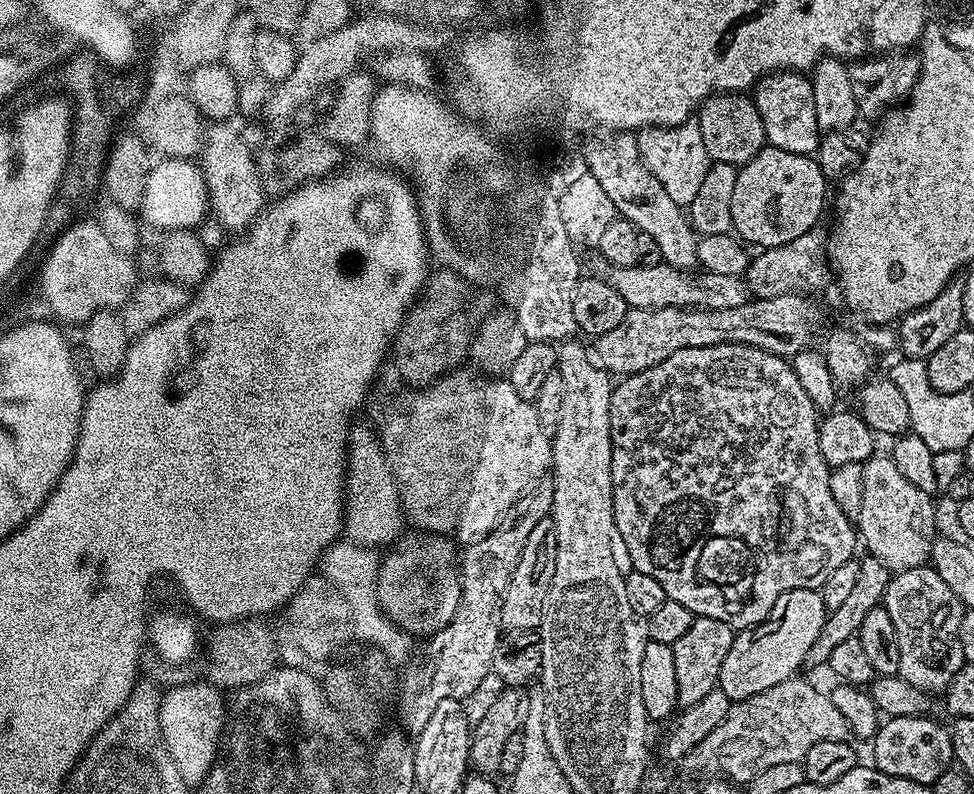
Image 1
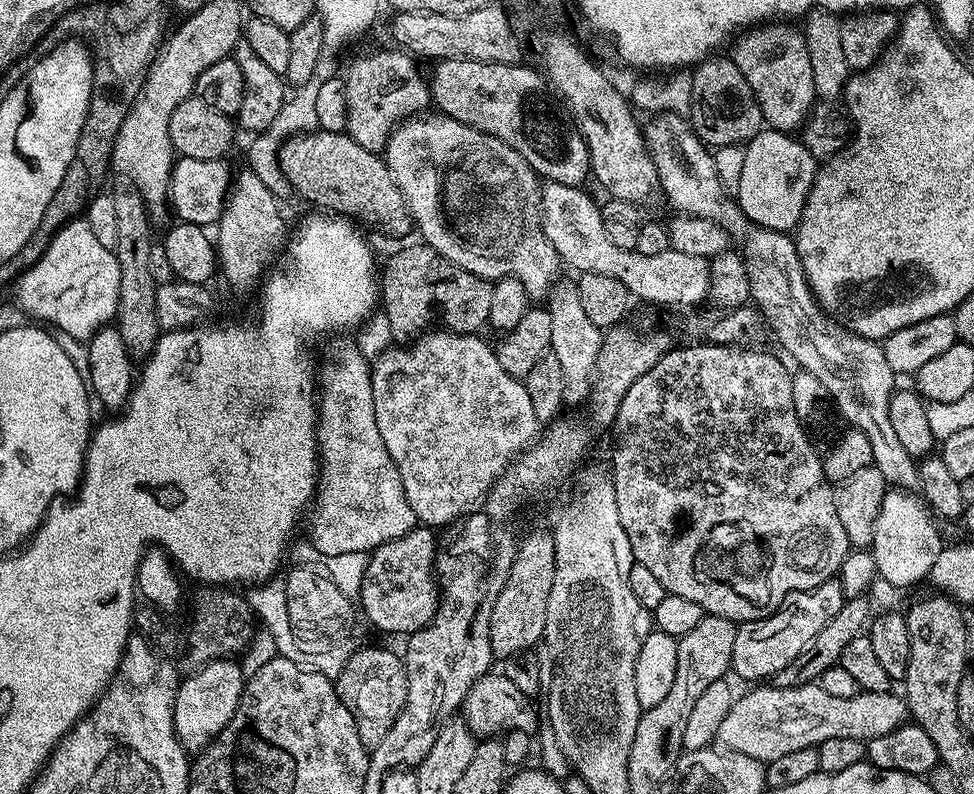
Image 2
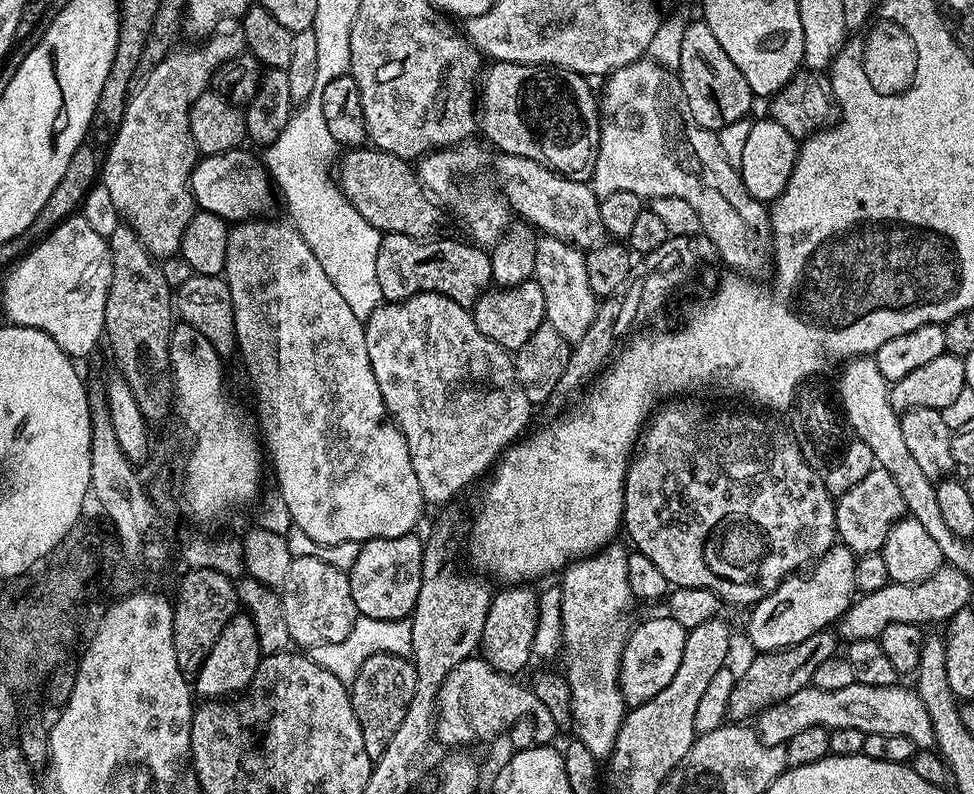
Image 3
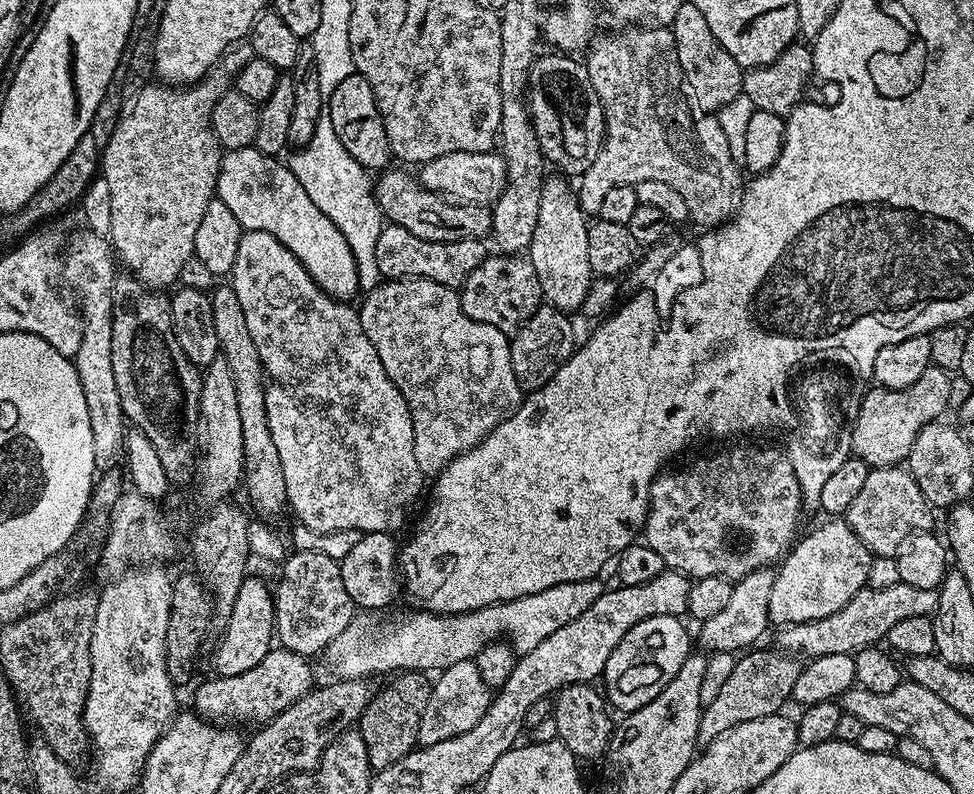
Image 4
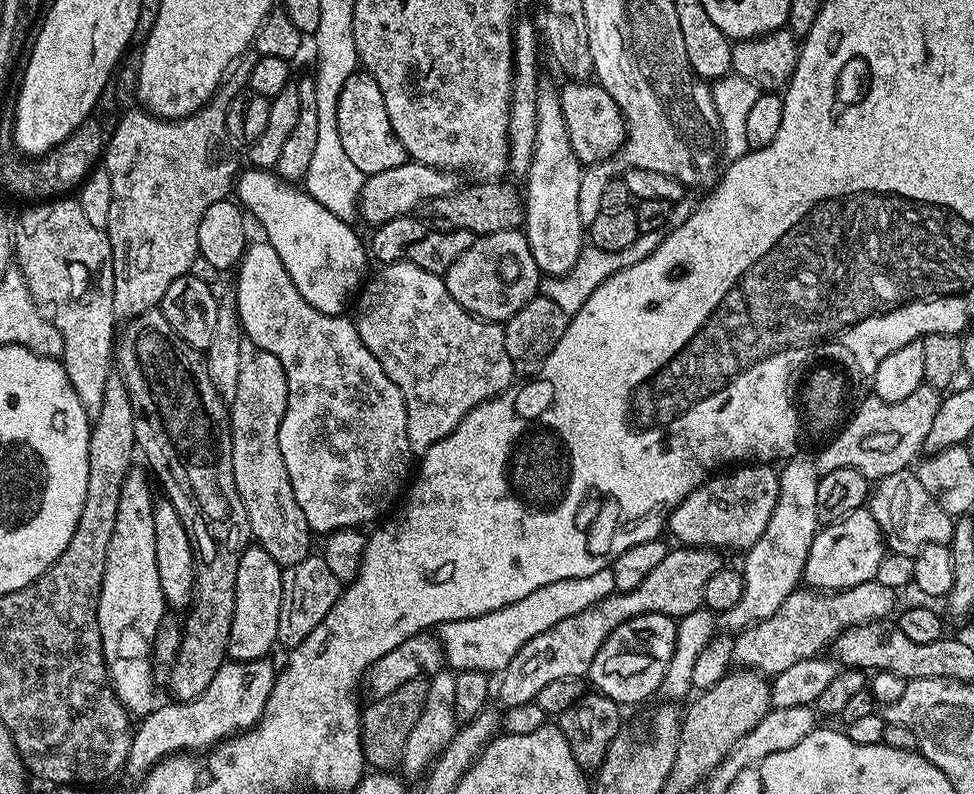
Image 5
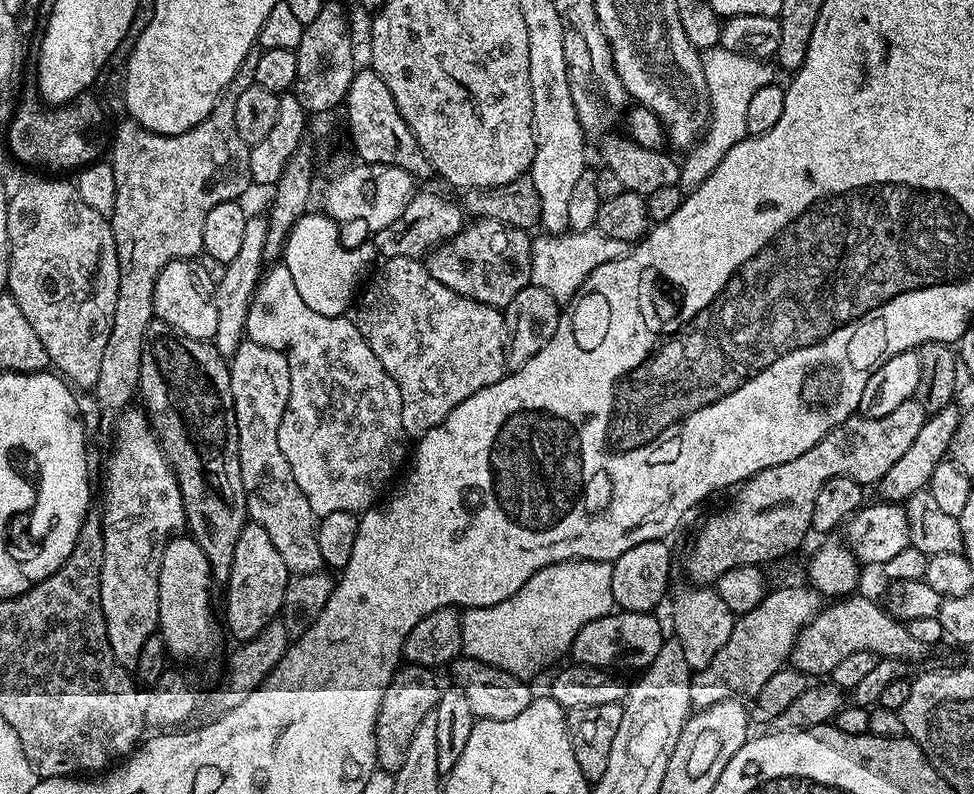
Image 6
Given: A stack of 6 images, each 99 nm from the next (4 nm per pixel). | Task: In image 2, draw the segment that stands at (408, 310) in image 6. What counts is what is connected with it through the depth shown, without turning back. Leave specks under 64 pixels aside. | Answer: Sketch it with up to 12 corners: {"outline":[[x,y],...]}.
{"outline":[[467,332],[370,371],[421,525],[455,525],[537,439],[524,381]]}

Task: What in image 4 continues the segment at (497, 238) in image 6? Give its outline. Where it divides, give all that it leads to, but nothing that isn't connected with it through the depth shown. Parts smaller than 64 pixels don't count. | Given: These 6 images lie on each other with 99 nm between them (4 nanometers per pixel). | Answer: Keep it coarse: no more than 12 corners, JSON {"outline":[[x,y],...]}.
{"outline":[[524,254],[485,255],[458,289],[474,322],[515,333],[541,307]]}

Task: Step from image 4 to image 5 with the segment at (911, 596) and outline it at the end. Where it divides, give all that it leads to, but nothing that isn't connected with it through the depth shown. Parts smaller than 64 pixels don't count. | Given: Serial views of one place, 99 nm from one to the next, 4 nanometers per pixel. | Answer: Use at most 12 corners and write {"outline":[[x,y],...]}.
{"outline":[[877,580],[791,592],[732,641],[769,678],[819,657],[854,626],[893,615]]}

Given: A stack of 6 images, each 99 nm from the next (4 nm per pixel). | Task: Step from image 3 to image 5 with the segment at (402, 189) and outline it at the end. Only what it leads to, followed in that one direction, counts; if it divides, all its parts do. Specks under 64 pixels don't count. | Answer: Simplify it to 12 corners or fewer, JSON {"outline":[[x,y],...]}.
{"outline":[[472,182],[423,205],[440,232],[516,230],[525,197],[504,182]]}

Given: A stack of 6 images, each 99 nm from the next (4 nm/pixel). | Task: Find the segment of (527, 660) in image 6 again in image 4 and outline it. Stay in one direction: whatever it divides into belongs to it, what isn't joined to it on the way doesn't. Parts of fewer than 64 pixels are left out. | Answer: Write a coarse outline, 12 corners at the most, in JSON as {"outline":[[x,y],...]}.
{"outline":[[566,582],[473,612],[412,610],[381,632],[354,618],[326,649],[342,680],[427,673],[513,652],[603,592]]}

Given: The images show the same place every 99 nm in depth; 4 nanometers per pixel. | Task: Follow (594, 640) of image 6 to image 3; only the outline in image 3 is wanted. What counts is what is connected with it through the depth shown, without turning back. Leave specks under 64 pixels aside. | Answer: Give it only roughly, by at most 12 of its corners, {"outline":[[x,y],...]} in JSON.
{"outline":[[667,614],[627,633],[625,705],[666,690],[687,631]]}

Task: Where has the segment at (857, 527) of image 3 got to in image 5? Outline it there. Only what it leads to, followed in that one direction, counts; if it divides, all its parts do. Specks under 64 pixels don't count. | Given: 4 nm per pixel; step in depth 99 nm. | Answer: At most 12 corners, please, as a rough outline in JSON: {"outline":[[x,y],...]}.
{"outline":[[915,471],[879,480],[866,507],[888,552],[948,544],[954,518]]}

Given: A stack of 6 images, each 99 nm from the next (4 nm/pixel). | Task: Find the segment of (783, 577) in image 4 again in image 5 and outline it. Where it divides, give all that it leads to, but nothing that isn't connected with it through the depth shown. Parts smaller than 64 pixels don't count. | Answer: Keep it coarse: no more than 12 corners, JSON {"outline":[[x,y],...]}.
{"outline":[[867,507],[817,531],[809,589],[841,592],[876,579],[882,530]]}

